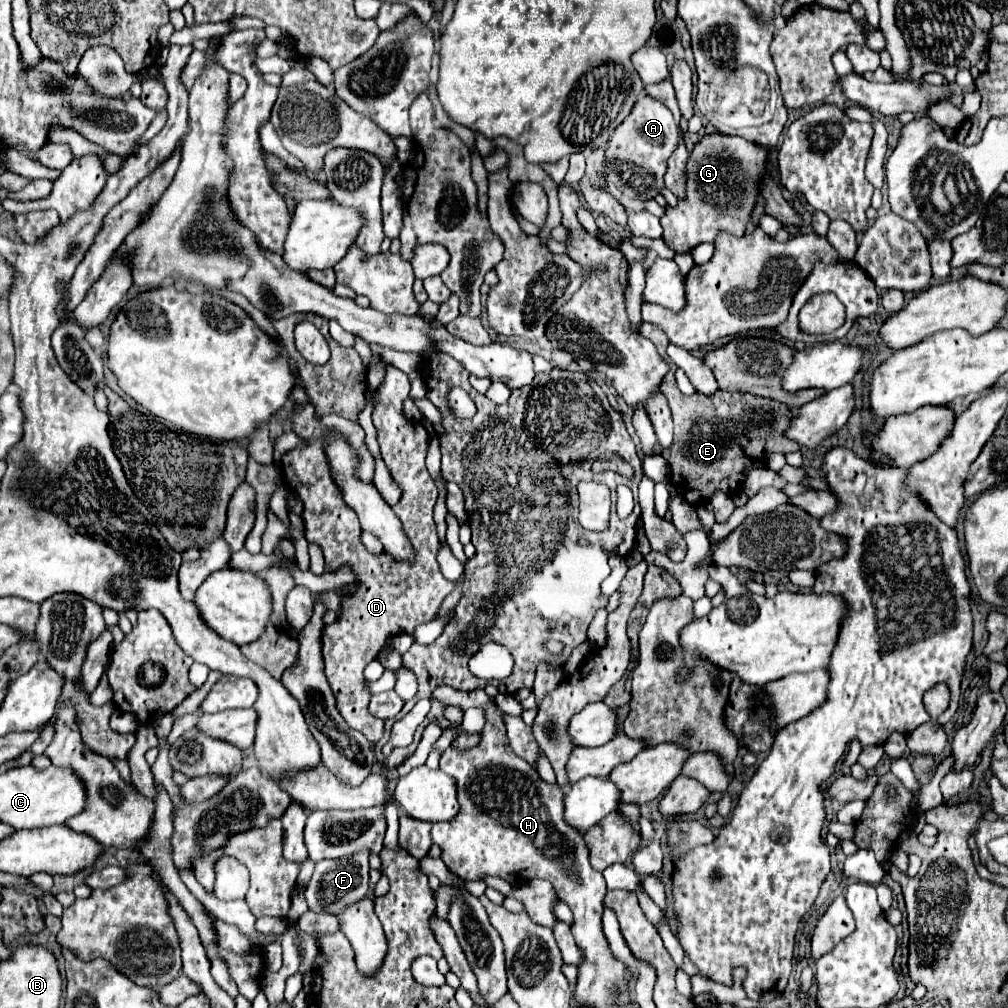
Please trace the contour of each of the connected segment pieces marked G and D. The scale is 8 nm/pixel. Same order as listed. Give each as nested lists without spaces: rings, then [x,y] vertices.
[[[724,134],[704,136],[690,152],[686,200],[678,200],[676,208],[668,206],[662,218],[662,240],[666,246],[676,254],[684,254],[702,242],[714,242],[720,230],[728,230],[736,236],[744,234],[760,192],[760,174],[766,168],[766,160],[768,152],[744,138]]]
[[[388,366],[384,382],[376,388],[376,406],[372,416],[374,426],[378,430],[382,458],[391,475],[404,490],[404,496],[396,506],[392,506],[392,512],[400,518],[402,530],[414,548],[412,562],[390,558],[386,552],[378,556],[368,552],[360,540],[360,524],[356,512],[352,512],[352,508],[342,502],[336,484],[332,484],[332,478],[328,478],[330,474],[326,468],[326,454],[322,450],[322,435],[336,430],[348,440],[352,440],[352,446],[358,448],[362,456],[358,476],[362,476],[364,480],[372,480],[374,462],[364,446],[364,430],[360,428],[360,424],[336,414],[324,416],[320,421],[314,420],[312,406],[302,408],[302,412],[292,412],[290,402],[270,418],[272,442],[276,442],[284,434],[284,420],[290,420],[292,432],[302,440],[296,448],[282,456],[282,476],[288,480],[288,486],[304,504],[302,520],[306,528],[306,540],[316,542],[322,548],[328,572],[336,572],[340,566],[350,564],[356,574],[356,592],[340,596],[342,608],[338,612],[338,620],[330,626],[324,626],[322,630],[322,658],[326,680],[336,696],[336,708],[340,710],[346,724],[362,732],[372,744],[382,738],[384,720],[372,718],[372,714],[368,714],[368,698],[372,694],[364,686],[362,670],[378,656],[378,652],[392,636],[400,632],[414,634],[416,626],[434,620],[440,604],[454,590],[454,582],[448,582],[442,576],[436,562],[438,534],[434,522],[434,504],[438,500],[438,488],[424,466],[424,458],[428,452],[428,432],[420,422],[406,420],[406,416],[402,414],[402,402],[404,398],[408,398],[408,392],[408,376]]]

